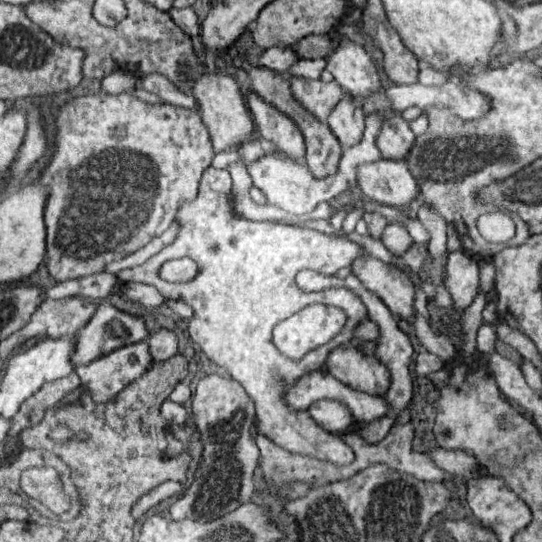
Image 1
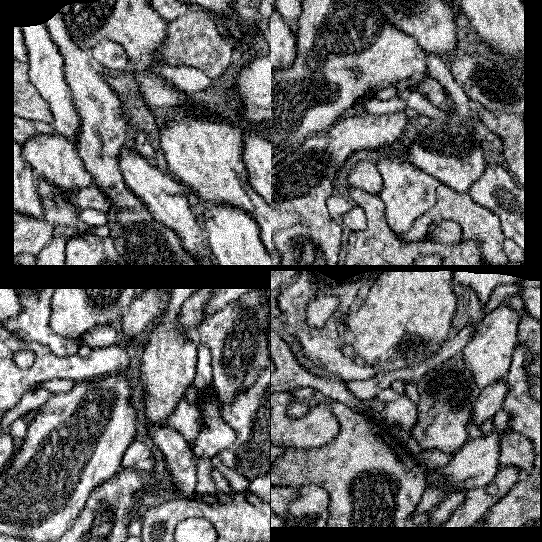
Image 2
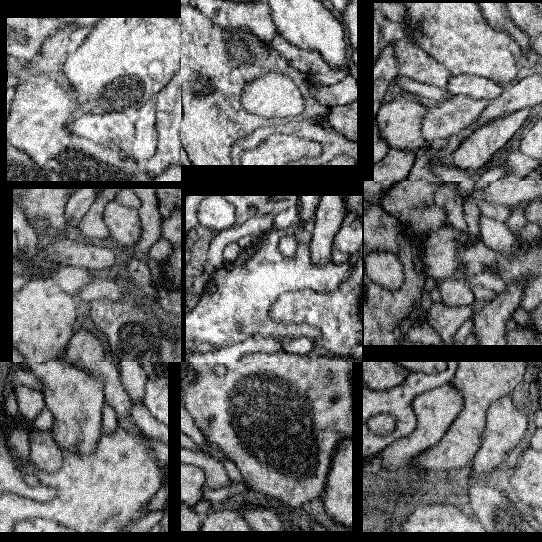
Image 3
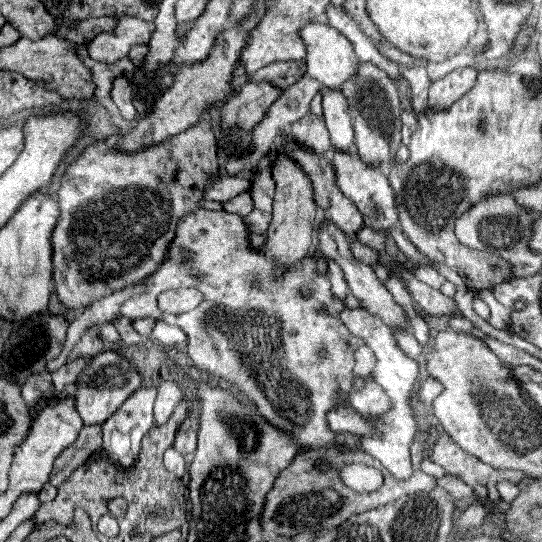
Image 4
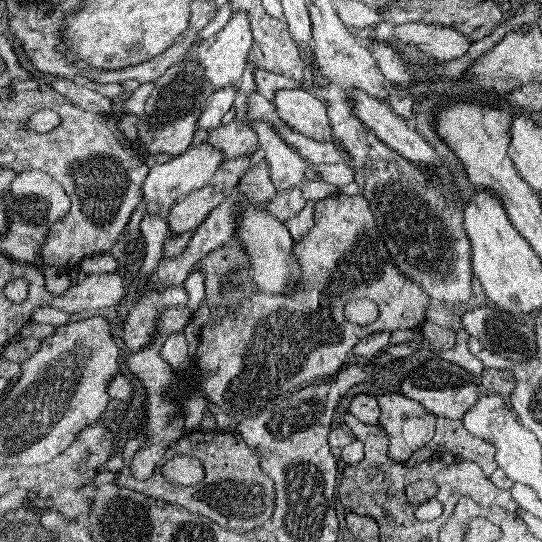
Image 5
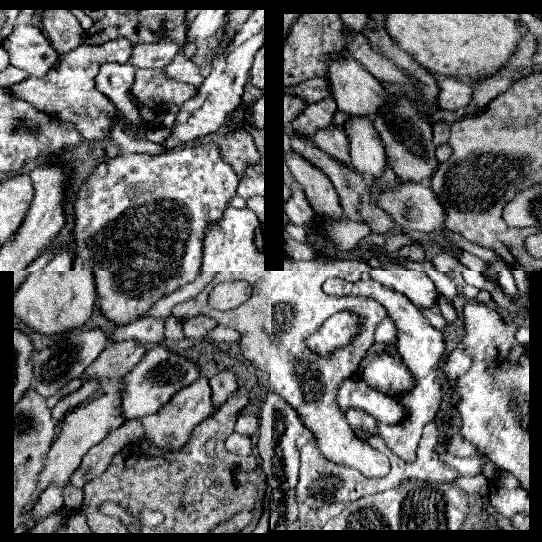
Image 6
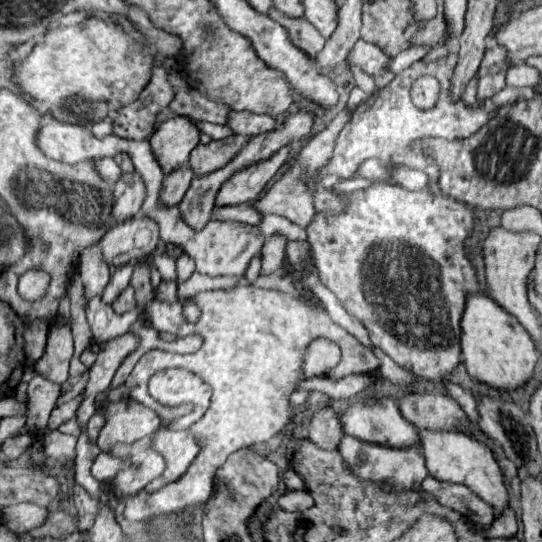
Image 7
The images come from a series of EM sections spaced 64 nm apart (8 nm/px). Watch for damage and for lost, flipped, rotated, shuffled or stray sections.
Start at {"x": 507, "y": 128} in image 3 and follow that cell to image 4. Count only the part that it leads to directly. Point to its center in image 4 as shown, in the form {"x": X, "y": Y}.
{"x": 289, "y": 238}

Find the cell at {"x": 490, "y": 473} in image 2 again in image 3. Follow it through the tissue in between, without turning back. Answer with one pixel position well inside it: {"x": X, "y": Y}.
{"x": 532, "y": 187}

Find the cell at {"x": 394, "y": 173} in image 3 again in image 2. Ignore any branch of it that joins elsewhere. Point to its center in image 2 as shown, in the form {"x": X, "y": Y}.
{"x": 489, "y": 403}

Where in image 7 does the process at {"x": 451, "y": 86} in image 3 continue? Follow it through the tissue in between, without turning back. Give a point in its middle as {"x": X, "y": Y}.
{"x": 246, "y": 124}

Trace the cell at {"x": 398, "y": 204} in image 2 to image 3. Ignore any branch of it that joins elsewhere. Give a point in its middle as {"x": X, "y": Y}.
{"x": 226, "y": 13}

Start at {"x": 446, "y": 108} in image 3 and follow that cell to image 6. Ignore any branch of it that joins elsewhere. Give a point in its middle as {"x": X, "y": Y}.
{"x": 334, "y": 141}

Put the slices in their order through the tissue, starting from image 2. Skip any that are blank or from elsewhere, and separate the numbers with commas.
2, 5, 4, 6, 1, 7, 3

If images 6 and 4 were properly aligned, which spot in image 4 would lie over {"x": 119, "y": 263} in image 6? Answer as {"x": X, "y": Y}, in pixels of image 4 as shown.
{"x": 94, "y": 240}

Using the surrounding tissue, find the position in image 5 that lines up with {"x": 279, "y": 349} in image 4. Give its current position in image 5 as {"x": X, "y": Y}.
{"x": 255, "y": 352}

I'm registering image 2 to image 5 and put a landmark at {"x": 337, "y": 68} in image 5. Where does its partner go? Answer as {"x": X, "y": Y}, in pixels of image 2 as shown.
{"x": 83, "y": 105}

